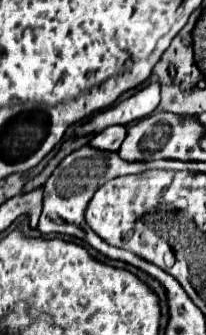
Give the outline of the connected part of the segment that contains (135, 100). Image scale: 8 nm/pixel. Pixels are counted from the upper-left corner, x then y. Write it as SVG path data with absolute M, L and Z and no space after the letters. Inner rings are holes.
M152 83L136 95L108 107L106 111L96 113L90 121L74 129L74 137L86 137L104 131L110 125L128 125L132 121L148 117L160 103L160 85Z

